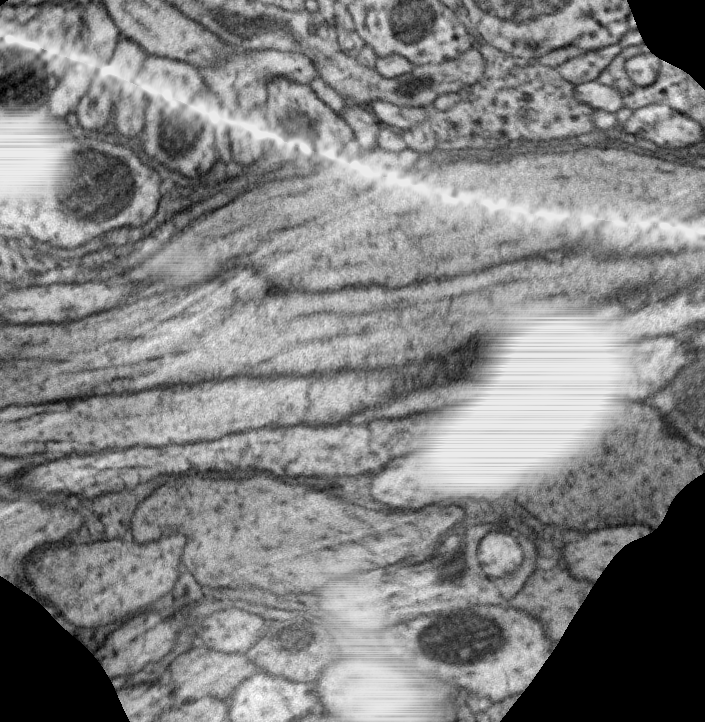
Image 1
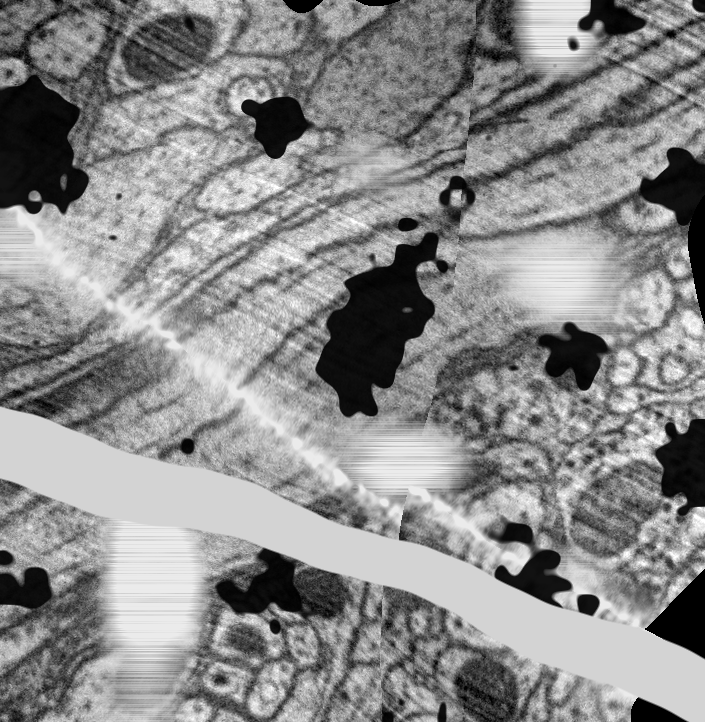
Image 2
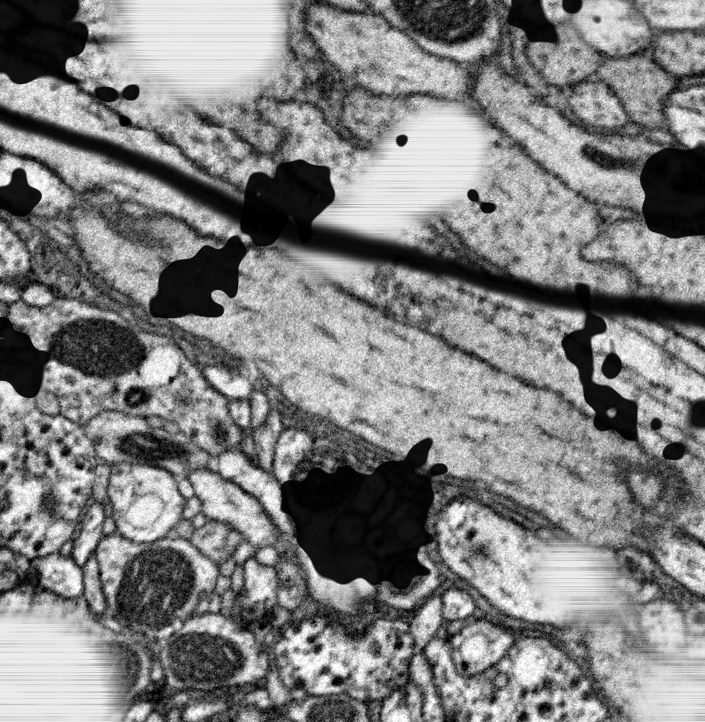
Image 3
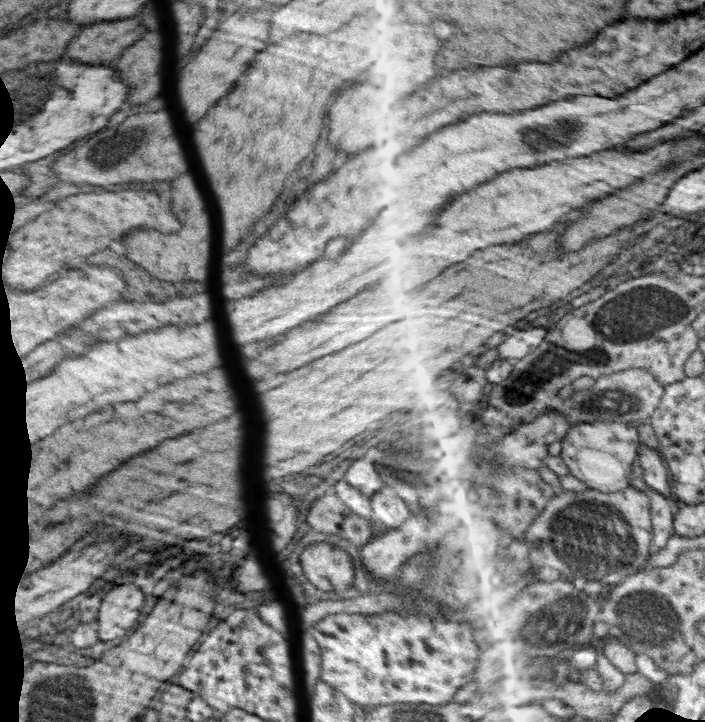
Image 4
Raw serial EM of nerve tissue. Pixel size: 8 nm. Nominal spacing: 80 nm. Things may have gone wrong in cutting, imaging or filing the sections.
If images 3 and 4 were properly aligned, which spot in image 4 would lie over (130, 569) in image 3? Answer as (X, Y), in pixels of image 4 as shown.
(620, 521)

